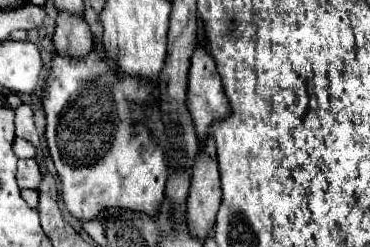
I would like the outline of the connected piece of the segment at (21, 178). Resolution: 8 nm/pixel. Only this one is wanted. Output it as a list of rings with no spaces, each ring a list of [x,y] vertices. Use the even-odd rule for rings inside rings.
[[[19,160],[17,166],[17,184],[19,188],[33,188],[37,190],[41,184],[41,174],[39,174],[39,166],[35,160]]]

